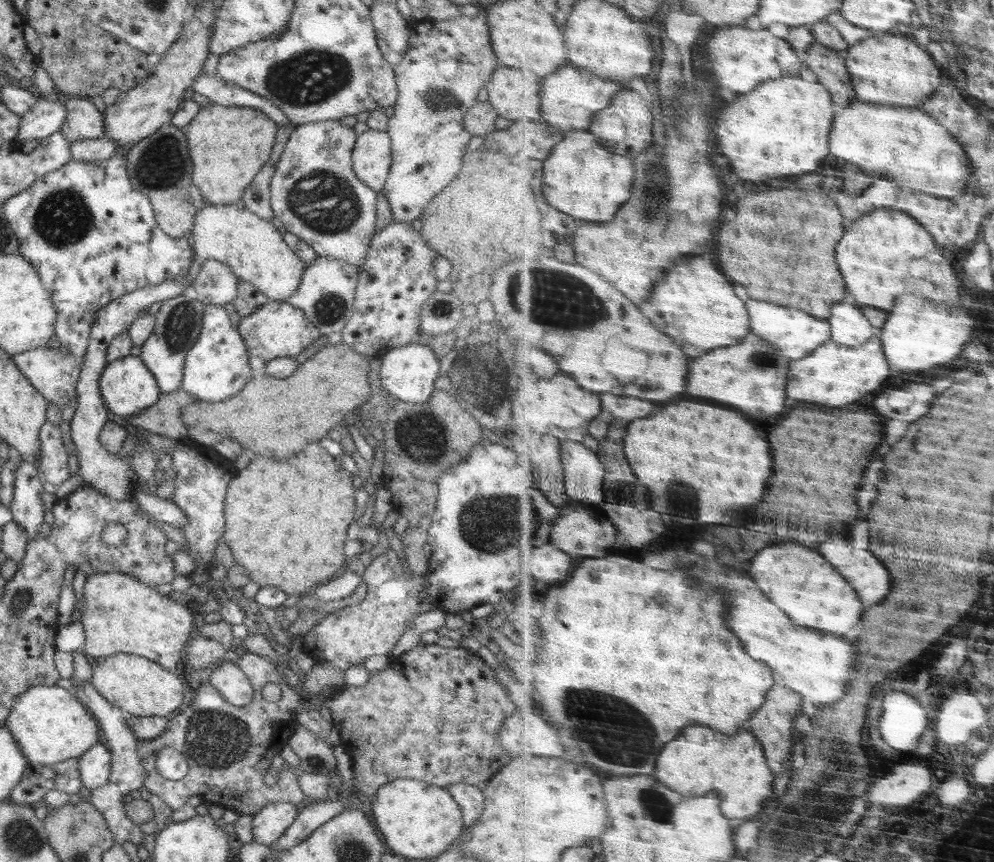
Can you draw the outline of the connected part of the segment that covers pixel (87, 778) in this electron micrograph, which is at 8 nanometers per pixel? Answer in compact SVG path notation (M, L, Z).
M96 743L78 758L81 783L94 790L106 784L111 773L111 752L104 744Z

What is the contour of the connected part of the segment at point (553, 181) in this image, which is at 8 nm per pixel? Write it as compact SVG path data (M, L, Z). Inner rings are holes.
M575 130L556 146L545 161L546 196L552 206L590 222L610 222L632 198L636 180L634 159L615 153L589 130Z

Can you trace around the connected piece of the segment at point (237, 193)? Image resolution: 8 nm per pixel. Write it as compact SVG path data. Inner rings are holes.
M215 103L201 106L200 112L186 127L186 138L190 144L190 156L192 156L192 181L200 188L203 198L212 205L234 205L243 197L244 189L257 176L270 160L270 151L275 145L278 126L261 111L247 108L230 106L224 107Z

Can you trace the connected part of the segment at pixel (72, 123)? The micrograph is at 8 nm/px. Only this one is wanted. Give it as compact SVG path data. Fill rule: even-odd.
M71 96L64 98L66 119L59 132L70 142L82 142L104 137L106 134L106 119L97 110L92 100Z

